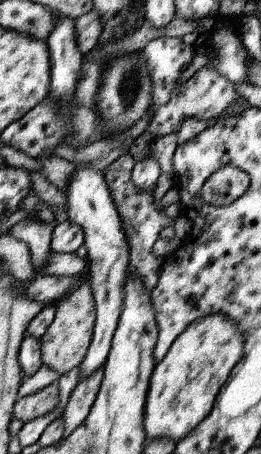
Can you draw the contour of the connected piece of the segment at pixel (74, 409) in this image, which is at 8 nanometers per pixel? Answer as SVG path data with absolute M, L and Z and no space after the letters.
M103 368L86 380L78 382L61 416L65 429L63 438L70 436L86 420L96 401L102 380Z

